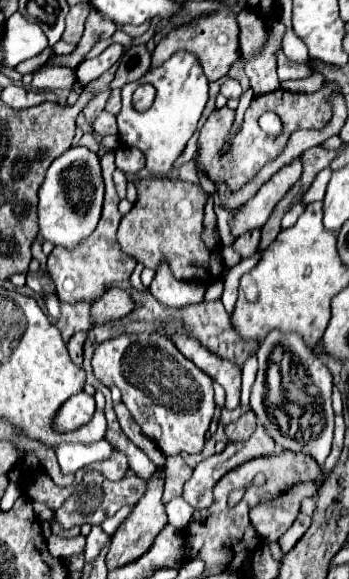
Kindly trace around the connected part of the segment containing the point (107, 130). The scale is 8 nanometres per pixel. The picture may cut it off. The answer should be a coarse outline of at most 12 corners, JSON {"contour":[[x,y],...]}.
{"contour":[[104,110],[93,129],[101,136],[117,134],[116,116]]}

